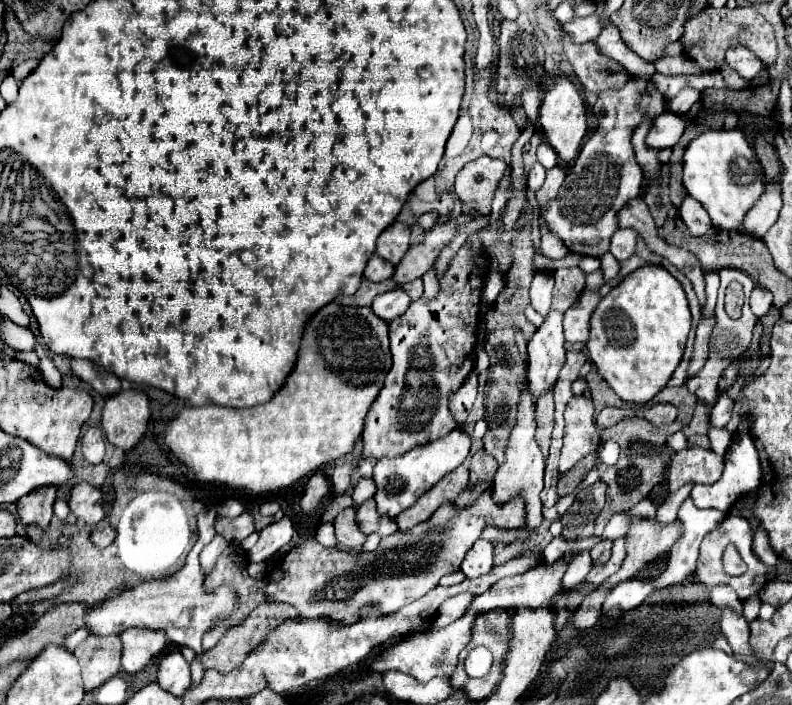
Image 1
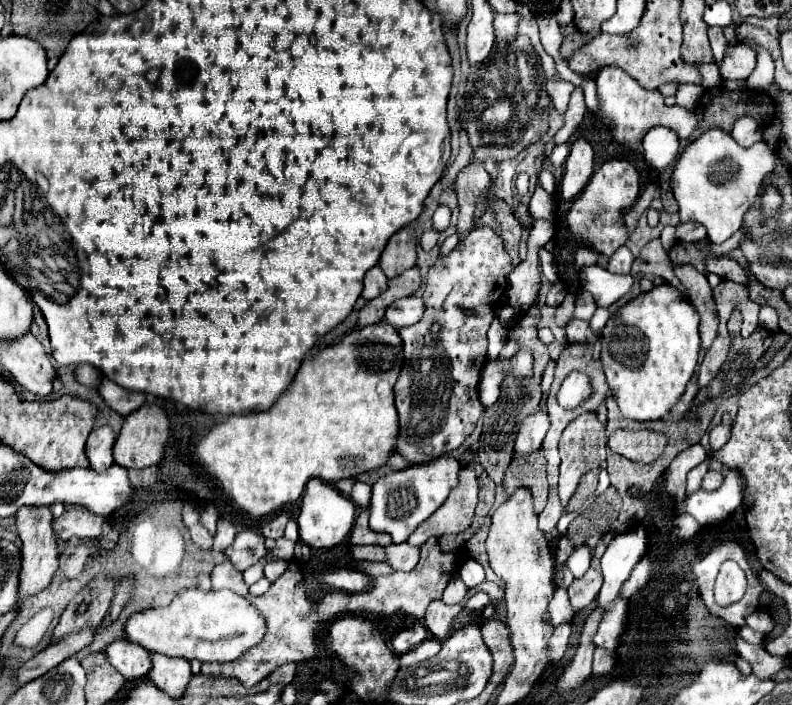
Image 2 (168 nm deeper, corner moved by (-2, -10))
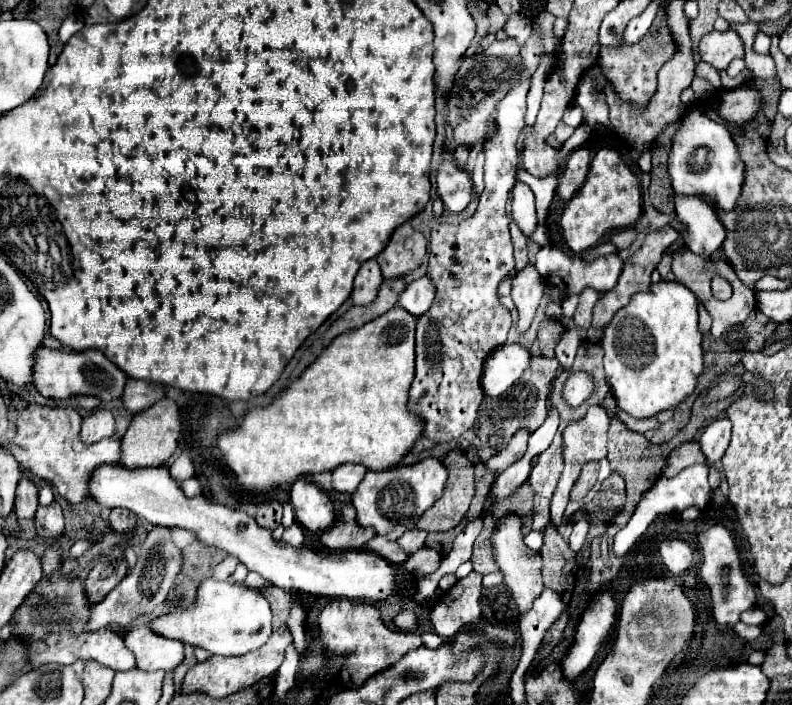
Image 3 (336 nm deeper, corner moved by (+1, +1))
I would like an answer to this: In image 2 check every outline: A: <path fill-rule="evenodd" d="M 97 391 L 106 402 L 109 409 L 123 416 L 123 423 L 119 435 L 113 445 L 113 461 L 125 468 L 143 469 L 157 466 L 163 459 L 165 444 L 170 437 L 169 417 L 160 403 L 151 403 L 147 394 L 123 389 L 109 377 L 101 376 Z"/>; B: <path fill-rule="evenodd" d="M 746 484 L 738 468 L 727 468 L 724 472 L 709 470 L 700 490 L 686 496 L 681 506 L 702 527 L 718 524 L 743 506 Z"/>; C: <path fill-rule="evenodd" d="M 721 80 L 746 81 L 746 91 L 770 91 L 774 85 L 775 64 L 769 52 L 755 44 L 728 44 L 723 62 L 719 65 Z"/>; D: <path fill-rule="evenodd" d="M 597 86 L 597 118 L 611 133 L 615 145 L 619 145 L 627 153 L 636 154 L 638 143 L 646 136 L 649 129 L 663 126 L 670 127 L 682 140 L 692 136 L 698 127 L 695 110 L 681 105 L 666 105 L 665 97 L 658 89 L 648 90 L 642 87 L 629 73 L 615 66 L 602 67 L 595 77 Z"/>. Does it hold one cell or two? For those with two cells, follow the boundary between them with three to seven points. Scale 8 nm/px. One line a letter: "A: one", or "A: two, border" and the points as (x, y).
A: two, border (149, 400), (136, 408), (123, 416)
B: two, border (724, 472), (722, 474), (722, 482), (717, 488), (709, 491), (700, 488)
C: two, border (749, 45), (755, 50), (756, 61), (755, 67), (747, 79)
D: one

